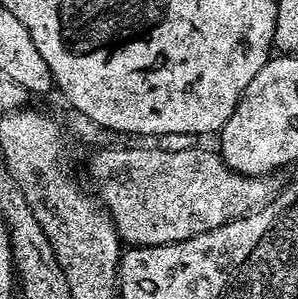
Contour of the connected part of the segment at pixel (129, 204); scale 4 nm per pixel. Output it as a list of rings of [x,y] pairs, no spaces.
[[[99,147],[91,157],[91,177],[99,188],[98,200],[111,215],[115,229],[128,246],[168,245],[213,231],[230,221],[265,208],[281,188],[278,176],[246,177],[233,171],[211,149],[111,149]]]

